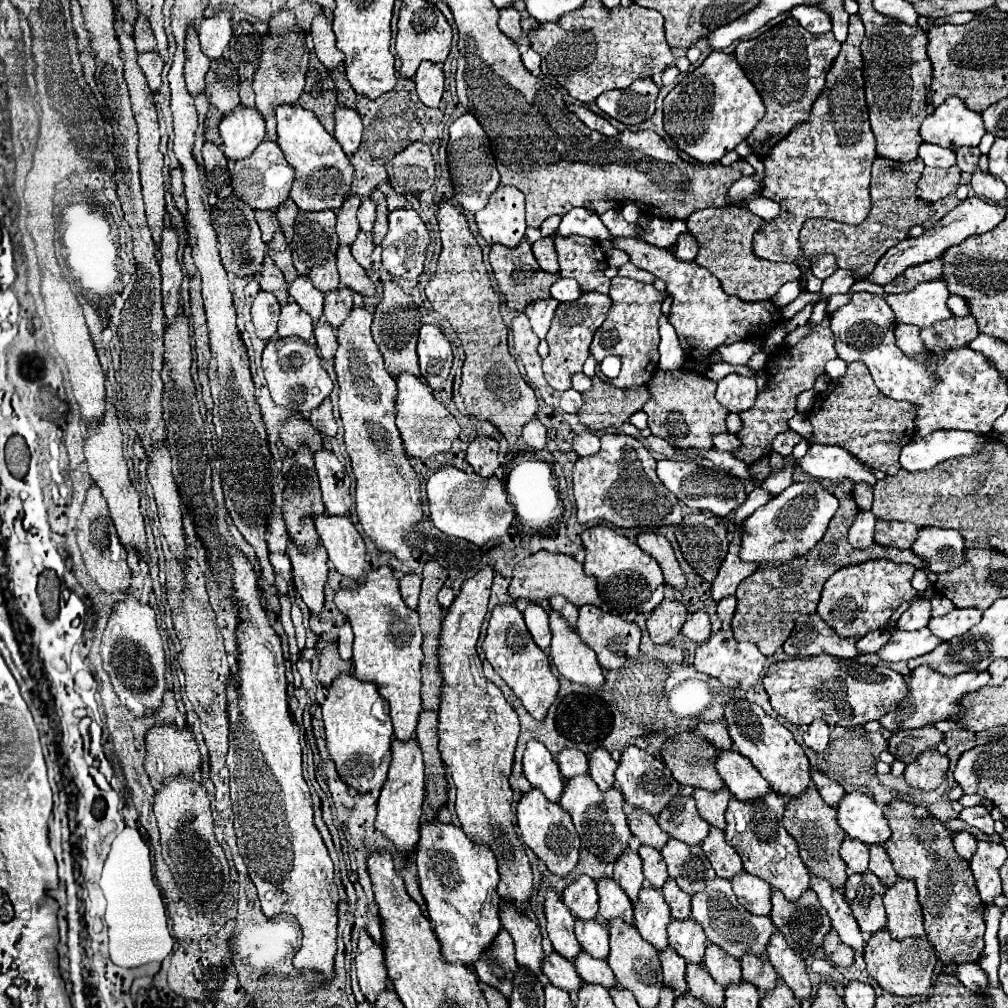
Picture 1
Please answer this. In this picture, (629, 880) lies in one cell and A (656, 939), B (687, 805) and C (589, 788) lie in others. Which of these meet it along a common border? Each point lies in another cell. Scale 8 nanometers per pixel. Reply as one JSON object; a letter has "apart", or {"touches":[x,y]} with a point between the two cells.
{"A":{"touches":[638,895]},"B":"apart","C":{"touches":[620,856]}}

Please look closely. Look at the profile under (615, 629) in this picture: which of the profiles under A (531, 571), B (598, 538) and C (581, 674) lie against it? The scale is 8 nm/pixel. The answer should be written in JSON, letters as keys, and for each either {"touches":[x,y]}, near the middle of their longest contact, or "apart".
{"A":{"touches":[589,604]},"B":{"touches":[611,612]},"C":{"touches":[591,650]}}

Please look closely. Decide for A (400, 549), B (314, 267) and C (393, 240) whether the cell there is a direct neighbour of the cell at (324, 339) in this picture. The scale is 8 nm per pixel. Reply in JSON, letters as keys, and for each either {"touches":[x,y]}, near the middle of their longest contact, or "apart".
{"A":{"touches":[337,344]},"B":"apart","C":"apart"}

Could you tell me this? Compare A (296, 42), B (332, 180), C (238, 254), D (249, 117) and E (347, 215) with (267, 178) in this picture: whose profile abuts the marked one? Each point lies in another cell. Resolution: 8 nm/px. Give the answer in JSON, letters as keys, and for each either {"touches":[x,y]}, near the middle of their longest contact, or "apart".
{"A":{"touches":[271,139]},"B":{"touches":[289,164]},"C":{"touches":[243,201]},"D":{"touches":[252,152]},"E":"apart"}

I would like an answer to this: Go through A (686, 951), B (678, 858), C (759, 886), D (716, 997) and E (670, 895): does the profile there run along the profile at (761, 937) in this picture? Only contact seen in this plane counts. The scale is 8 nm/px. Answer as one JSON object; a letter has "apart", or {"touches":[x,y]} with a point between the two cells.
{"A":{"touches":[701,927]},"B":{"touches":[705,887]},"C":{"touches":[741,904]},"D":"apart","E":{"touches":[690,906]}}

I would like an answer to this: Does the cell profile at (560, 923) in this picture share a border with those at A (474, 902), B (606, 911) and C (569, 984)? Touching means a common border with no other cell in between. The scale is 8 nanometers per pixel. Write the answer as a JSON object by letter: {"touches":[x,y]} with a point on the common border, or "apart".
{"A":"apart","B":"apart","C":{"touches":[563,956]}}

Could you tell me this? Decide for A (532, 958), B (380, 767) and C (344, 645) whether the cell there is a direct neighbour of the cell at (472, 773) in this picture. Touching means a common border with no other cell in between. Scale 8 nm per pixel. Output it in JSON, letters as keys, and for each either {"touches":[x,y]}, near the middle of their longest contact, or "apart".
{"A":{"touches":[514,908]},"B":"apart","C":"apart"}

